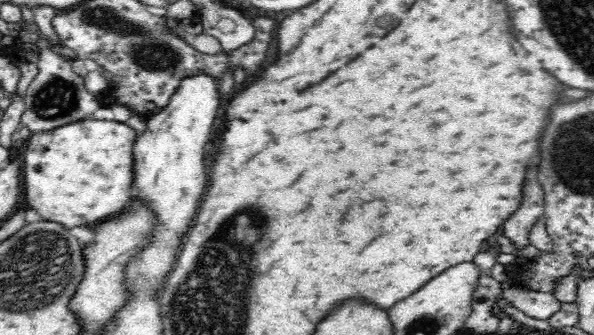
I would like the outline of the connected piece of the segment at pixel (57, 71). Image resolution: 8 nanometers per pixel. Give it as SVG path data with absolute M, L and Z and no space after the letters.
M22 29L18 38L22 43L35 44L39 50L38 61L36 62L39 71L38 75L32 79L24 99L24 113L21 115L22 126L28 127L33 133L48 131L48 129L78 121L84 115L90 115L96 109L100 109L98 97L94 97L92 93L88 93L84 89L84 80L72 70L70 60L66 60L63 55L58 55L50 50L47 38L28 29Z

